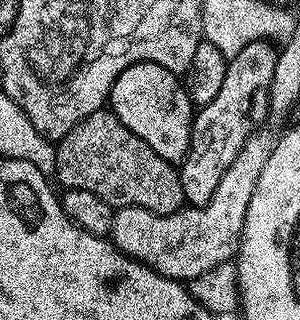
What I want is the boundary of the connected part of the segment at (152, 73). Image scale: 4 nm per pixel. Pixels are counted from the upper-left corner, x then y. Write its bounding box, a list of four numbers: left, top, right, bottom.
[107,63,195,163]

